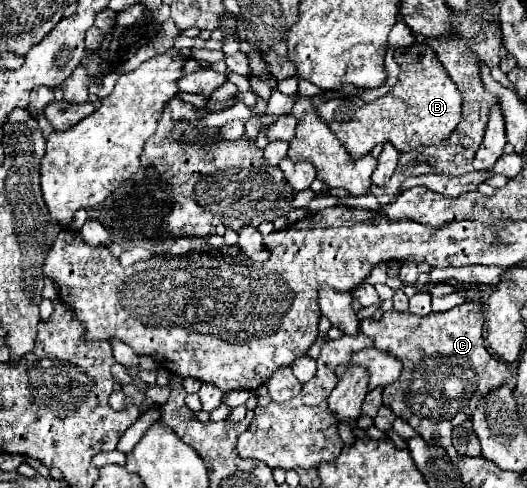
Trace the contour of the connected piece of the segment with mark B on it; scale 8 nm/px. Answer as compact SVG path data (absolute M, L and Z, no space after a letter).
M413 44L405 50L397 50L397 64L401 66L397 84L375 102L355 106L335 98L317 108L317 116L333 130L353 162L367 156L373 146L383 142L391 142L399 152L409 152L417 146L435 146L449 138L461 120L461 94L427 44Z

